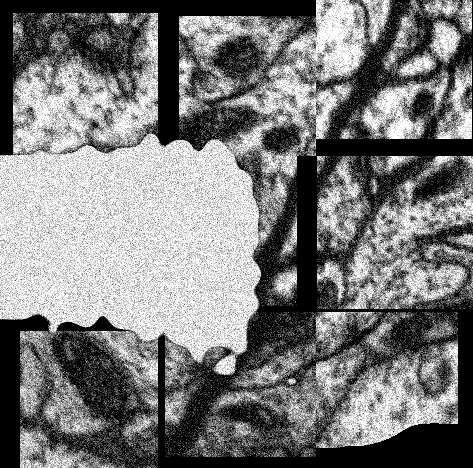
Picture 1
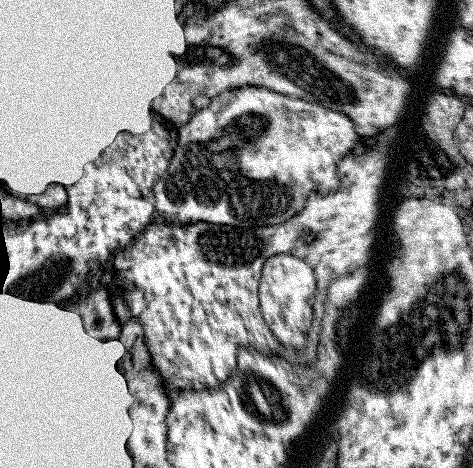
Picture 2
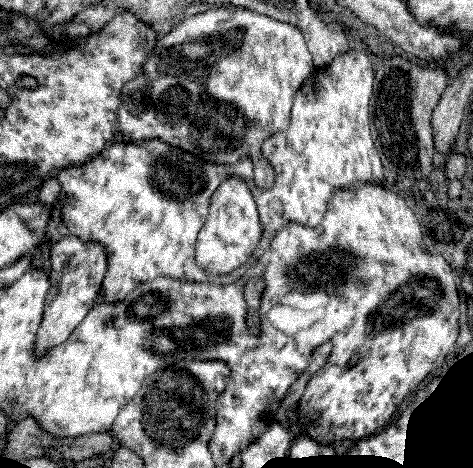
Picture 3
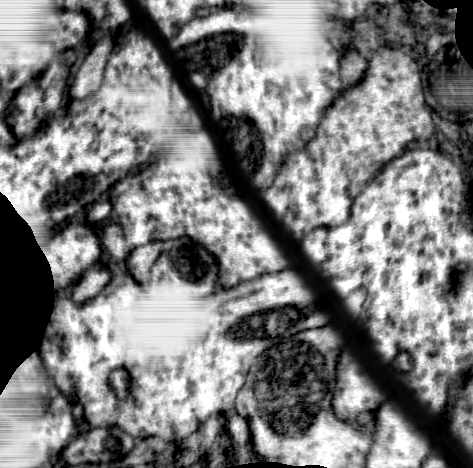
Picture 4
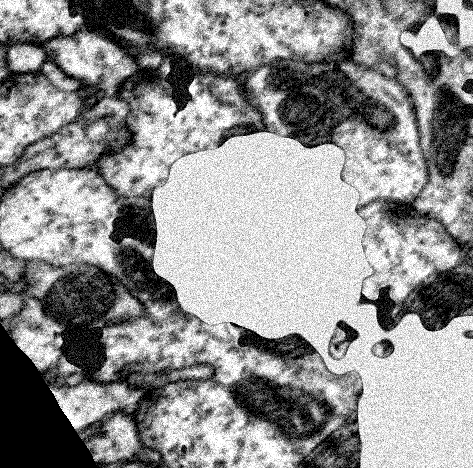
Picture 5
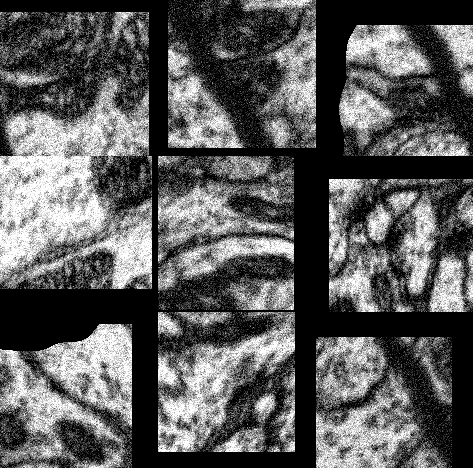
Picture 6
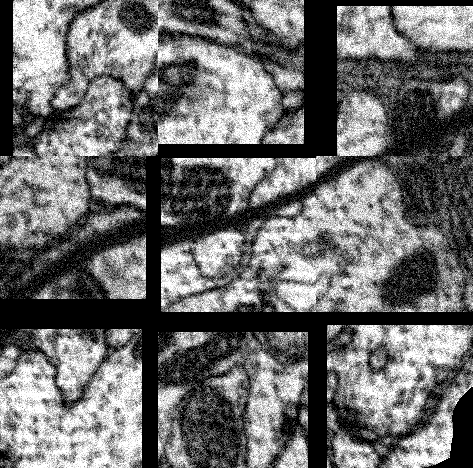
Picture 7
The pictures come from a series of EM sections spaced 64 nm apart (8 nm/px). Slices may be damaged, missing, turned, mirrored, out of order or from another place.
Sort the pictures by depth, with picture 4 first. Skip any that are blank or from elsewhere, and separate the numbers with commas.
4, 7, 3, 5, 2, 1, 6

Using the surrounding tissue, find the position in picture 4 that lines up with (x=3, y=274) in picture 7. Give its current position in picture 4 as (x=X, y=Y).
(x=81, y=199)

